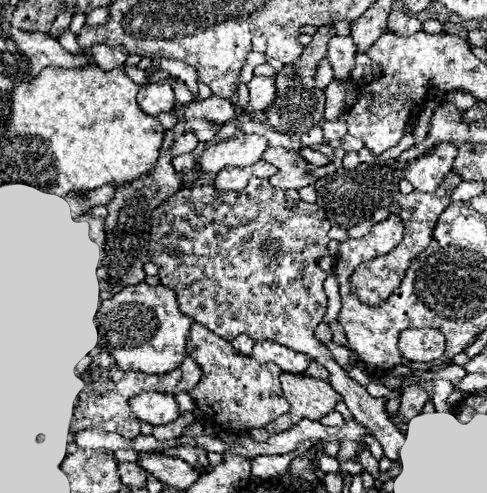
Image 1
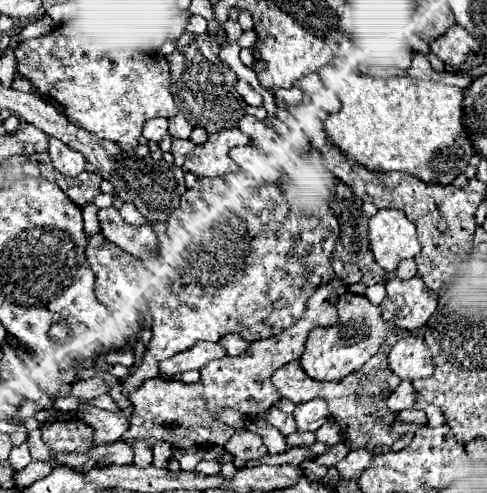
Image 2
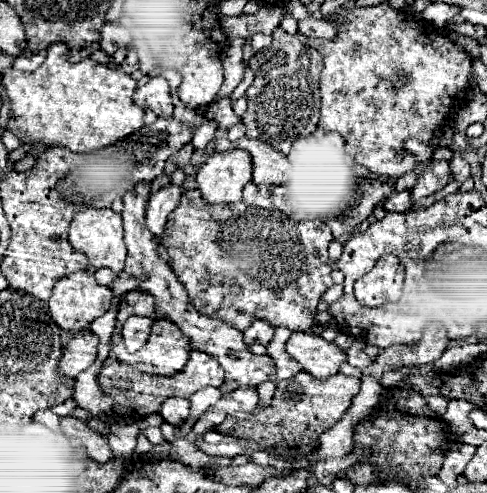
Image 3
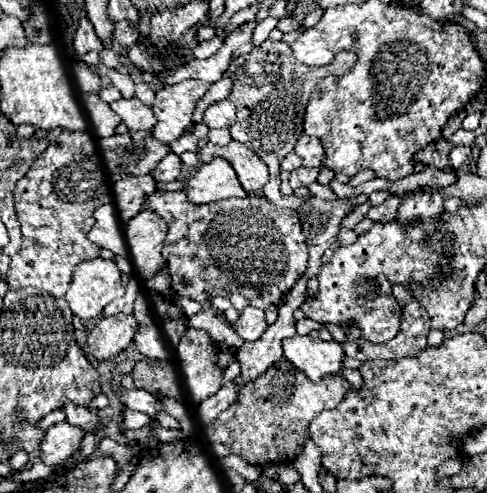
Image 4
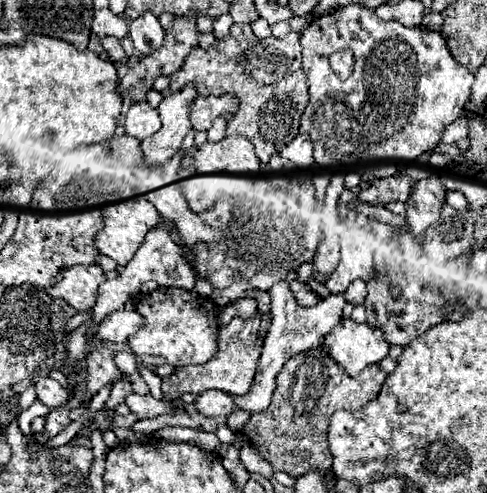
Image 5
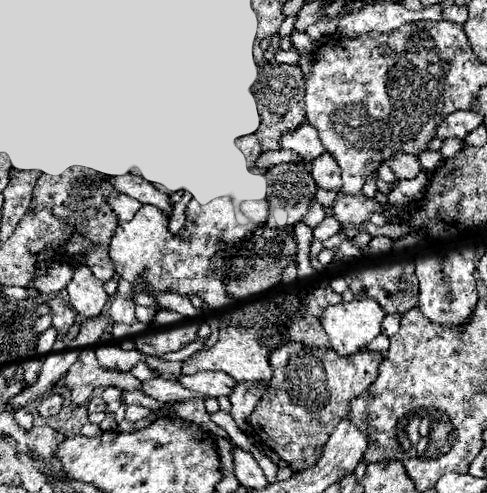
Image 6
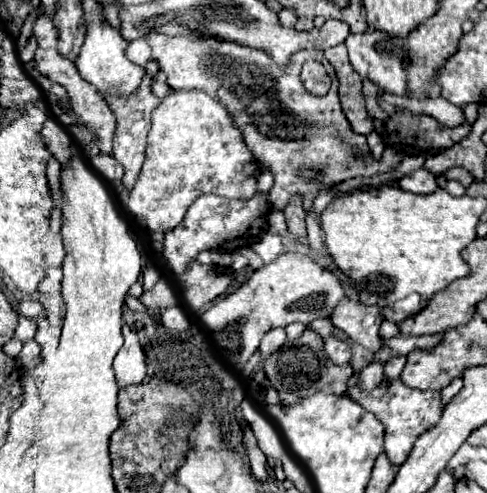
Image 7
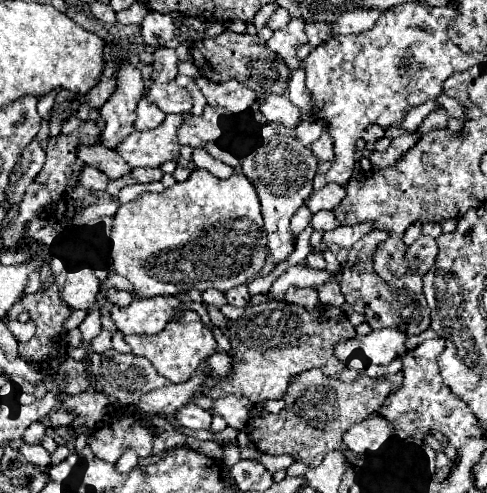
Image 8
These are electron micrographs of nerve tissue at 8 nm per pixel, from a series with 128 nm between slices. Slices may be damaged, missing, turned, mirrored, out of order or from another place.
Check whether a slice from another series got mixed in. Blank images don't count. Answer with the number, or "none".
7

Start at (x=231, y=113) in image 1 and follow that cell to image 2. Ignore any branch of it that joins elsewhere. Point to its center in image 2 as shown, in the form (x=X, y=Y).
(x=442, y=213)

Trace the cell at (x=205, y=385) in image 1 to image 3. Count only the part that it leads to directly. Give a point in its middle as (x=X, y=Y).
(x=220, y=341)

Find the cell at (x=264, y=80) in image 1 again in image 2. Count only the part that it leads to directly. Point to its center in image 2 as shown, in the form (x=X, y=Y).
(x=251, y=98)

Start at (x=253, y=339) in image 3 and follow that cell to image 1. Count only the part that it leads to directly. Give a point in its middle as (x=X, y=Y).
(x=243, y=344)

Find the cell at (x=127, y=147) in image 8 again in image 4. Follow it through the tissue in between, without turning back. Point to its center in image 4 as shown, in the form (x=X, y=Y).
(x=172, y=108)

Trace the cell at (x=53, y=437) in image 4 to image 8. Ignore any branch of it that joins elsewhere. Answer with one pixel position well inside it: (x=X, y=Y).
(x=61, y=417)

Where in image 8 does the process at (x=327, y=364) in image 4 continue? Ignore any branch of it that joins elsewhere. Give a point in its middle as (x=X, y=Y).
(x=381, y=347)

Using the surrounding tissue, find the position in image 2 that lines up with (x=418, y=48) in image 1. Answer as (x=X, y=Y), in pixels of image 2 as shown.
(x=72, y=43)

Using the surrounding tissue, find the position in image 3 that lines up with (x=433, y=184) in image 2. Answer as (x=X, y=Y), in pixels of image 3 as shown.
(x=45, y=182)

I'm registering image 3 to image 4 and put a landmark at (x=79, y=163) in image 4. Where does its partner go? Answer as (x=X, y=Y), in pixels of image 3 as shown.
(x=71, y=164)

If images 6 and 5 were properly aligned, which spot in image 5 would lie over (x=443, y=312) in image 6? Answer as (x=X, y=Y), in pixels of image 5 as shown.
(x=459, y=331)

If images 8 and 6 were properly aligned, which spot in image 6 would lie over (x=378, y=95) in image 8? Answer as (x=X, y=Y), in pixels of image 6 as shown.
(x=389, y=109)

